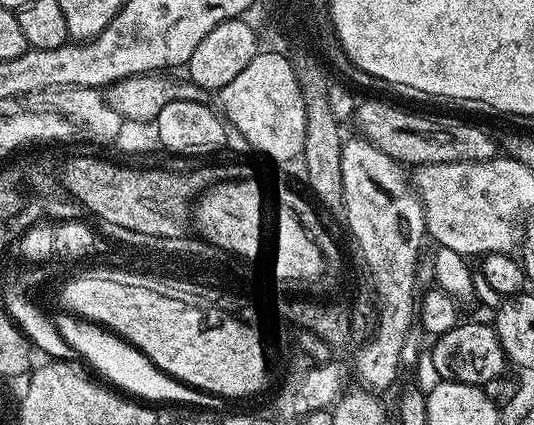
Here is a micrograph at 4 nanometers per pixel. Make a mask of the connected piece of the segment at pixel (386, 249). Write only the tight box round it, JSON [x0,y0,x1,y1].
[341,137,427,392]

